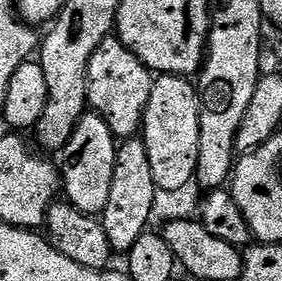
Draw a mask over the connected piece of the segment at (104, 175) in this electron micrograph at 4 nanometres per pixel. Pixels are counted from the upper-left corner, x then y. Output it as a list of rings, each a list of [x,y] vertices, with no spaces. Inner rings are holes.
[[[94,113],[84,114],[83,120],[73,129],[73,137],[61,152],[61,191],[66,202],[72,203],[81,213],[102,216],[109,205],[109,188],[113,186],[113,165],[117,140],[105,121]]]

